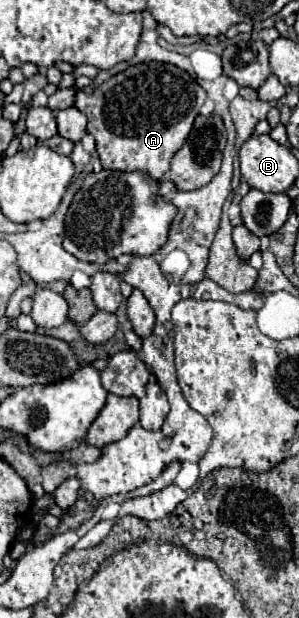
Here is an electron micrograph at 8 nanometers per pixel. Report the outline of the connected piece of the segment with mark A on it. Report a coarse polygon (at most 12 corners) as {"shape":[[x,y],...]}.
{"shape":[[142,62],[78,92],[104,170],[160,180],[204,98]]}

